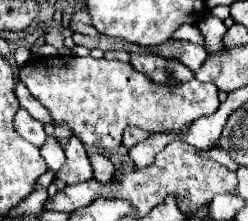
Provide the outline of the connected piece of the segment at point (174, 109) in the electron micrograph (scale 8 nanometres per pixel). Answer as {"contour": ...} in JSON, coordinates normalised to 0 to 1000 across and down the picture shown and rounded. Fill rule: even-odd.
{"contour":[[[153,258],[81,312],[81,367],[113,394],[113,412],[202,502],[210,538],[234,566],[274,566],[290,602],[339,656],[395,656],[411,674],[468,674],[492,647],[492,602],[508,575],[601,575],[601,597],[637,602],[669,588],[718,584],[815,520],[855,520],[887,457],[879,403],[863,376],[815,376],[774,357],[726,385],[621,385],[589,339],[556,330],[524,285],[492,276],[435,276],[435,267],[379,267],[379,258]]]}

